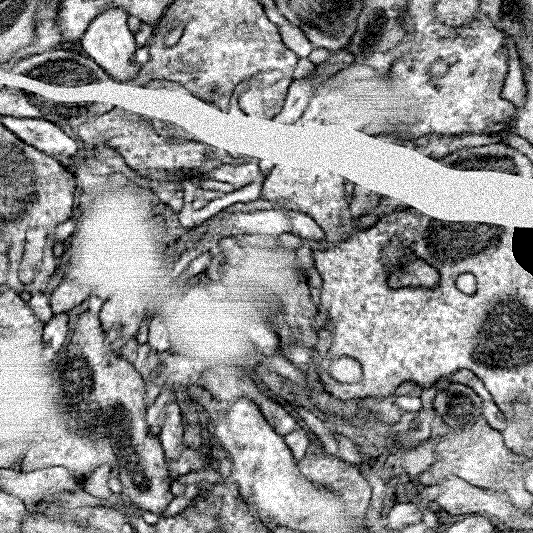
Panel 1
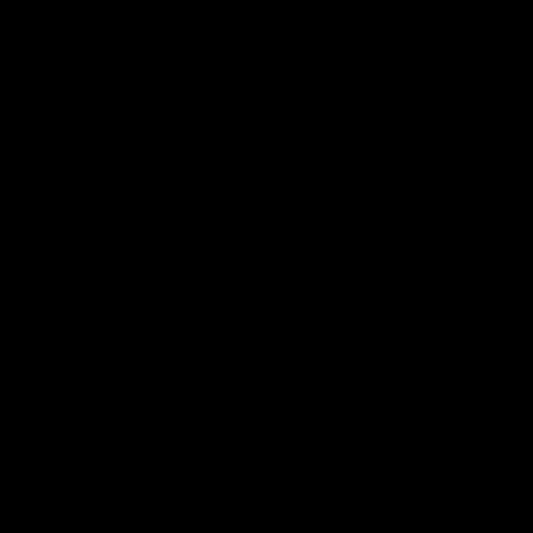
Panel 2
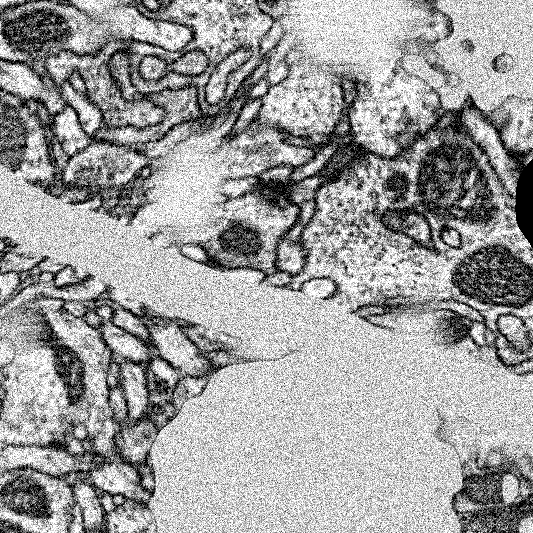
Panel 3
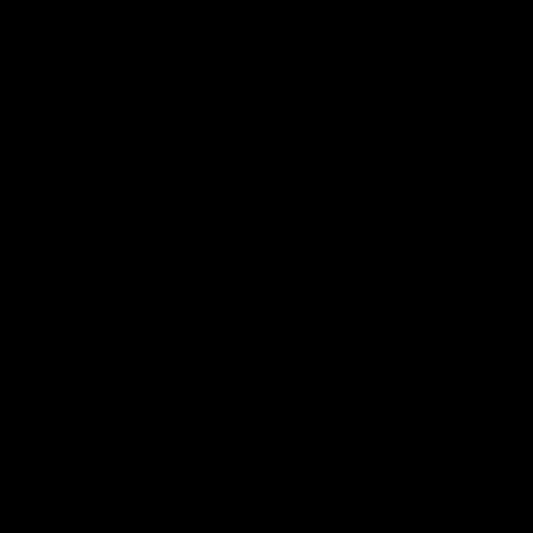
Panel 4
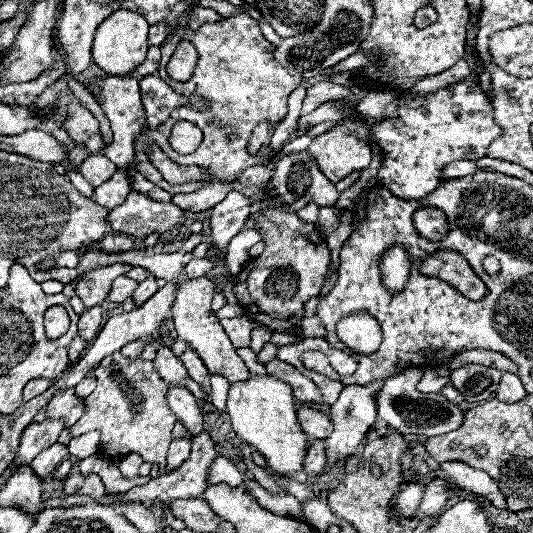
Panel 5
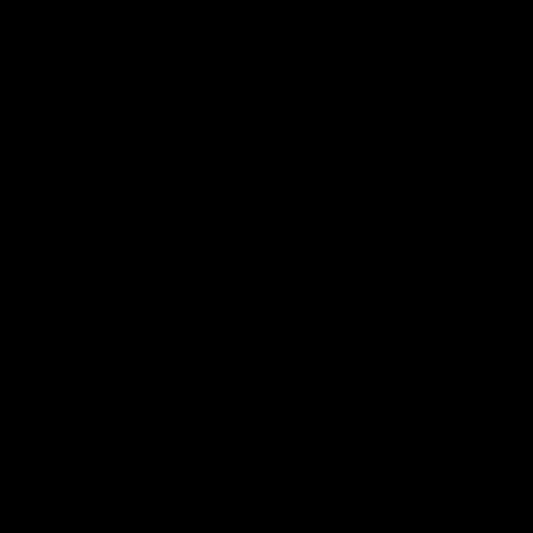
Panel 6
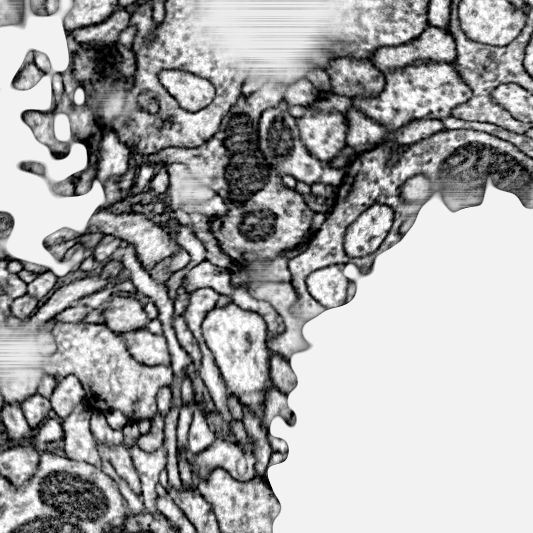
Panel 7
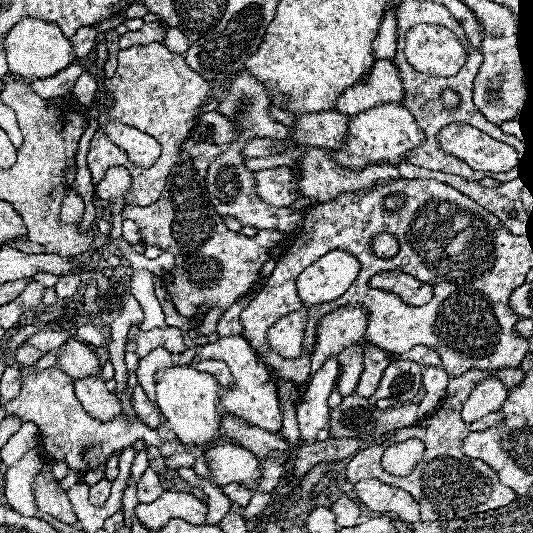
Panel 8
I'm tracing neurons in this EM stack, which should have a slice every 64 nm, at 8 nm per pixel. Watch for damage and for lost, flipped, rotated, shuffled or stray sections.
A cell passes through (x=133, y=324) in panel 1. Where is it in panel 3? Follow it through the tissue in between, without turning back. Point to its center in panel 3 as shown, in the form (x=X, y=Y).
(x=74, y=274)

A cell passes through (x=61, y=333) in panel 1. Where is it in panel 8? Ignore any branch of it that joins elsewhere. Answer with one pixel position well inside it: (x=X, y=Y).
(x=9, y=314)

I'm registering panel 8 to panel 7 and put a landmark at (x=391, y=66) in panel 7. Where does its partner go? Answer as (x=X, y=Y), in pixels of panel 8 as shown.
(x=350, y=107)

